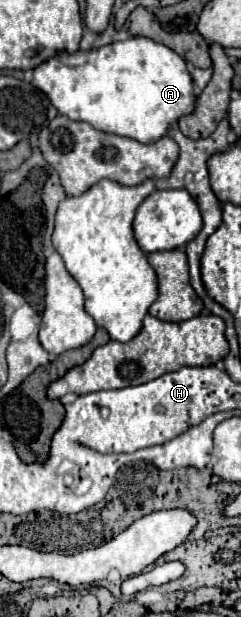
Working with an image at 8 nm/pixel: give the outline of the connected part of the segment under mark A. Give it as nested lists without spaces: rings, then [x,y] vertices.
[[[148,37],[116,41],[92,51],[78,51],[72,57],[62,53],[34,69],[32,83],[46,93],[60,115],[72,121],[86,121],[94,129],[154,143],[168,135],[180,117],[194,113],[194,81],[186,61],[170,47]]]

